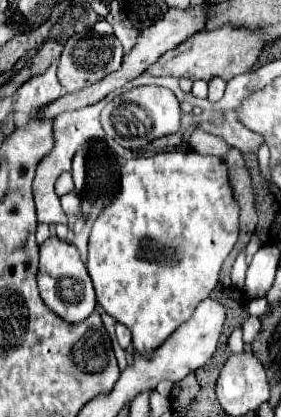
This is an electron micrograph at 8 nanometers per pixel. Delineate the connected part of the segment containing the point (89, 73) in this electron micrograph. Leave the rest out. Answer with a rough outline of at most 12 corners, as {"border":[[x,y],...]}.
{"border":[[73,34],[57,76],[77,92],[121,68],[115,36]]}

